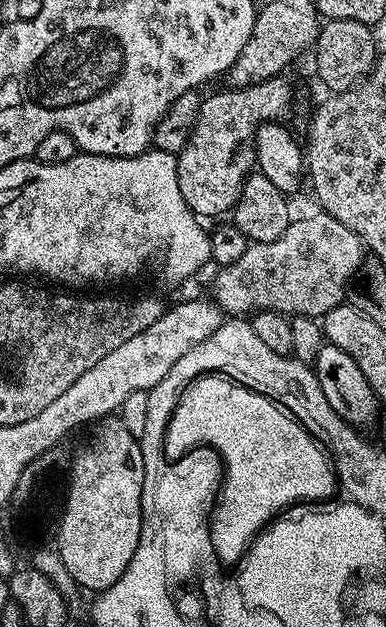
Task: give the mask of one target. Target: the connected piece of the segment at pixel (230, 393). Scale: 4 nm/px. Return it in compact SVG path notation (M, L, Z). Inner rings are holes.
M227 362L227 363L225 363L225 364L224 364L224 365L220 365L220 366L219 366L219 368L211 368L211 369L209 369L209 368L207 368L207 369L206 369L206 370L203 370L203 371L198 371L198 373L197 373L197 374L194 374L194 375L192 375L192 376L190 376L190 379L186 379L186 382L184 382L184 383L182 383L182 385L181 385L181 387L177 387L177 388L178 388L178 393L177 393L177 394L176 394L176 396L174 396L174 405L173 405L173 407L172 407L172 408L170 408L170 413L169 413L169 415L167 415L167 419L166 419L166 424L165 424L165 427L164 427L164 428L162 428L162 444L161 444L161 449L162 449L162 457L190 457L190 455L192 455L192 453L196 453L196 451L210 451L210 453L214 453L214 455L216 455L216 459L218 459L218 481L216 481L216 489L214 489L214 495L212 495L212 501L208 501L208 507L206 507L206 509L212 509L212 513L216 513L216 521L214 521L214 545L216 545L216 549L218 549L218 551L220 551L220 555L222 555L222 557L224 557L224 559L226 559L226 561L232 561L232 559L236 559L236 557L238 557L238 555L240 555L240 553L245 553L245 551L246 551L246 550L248 550L248 549L249 549L249 548L250 548L250 545L256 545L256 543L258 543L258 541L259 541L259 539L260 539L260 537L262 537L262 535L264 535L264 533L266 533L266 531L268 531L268 529L270 529L270 527L272 527L272 525L276 525L276 523L278 523L278 521L280 521L280 519L284 519L284 517L288 517L288 515L290 515L290 513L294 513L294 511L298 511L298 509L318 509L318 511L320 511L320 515L324 515L324 513L331 513L331 512L336 512L336 511L338 511L338 507L339 507L339 506L341 506L341 505L342 505L342 504L343 504L343 499L344 499L344 498L345 498L345 495L346 495L346 489L345 489L345 487L343 487L343 485L342 485L342 483L341 483L341 481L340 481L340 477L339 477L339 474L338 474L338 472L337 472L337 455L334 455L334 451L330 451L330 448L328 448L328 447L326 447L326 442L323 442L323 440L322 440L322 438L320 438L320 437L314 437L314 436L313 436L313 435L312 435L312 433L311 433L311 432L310 432L310 430L308 430L308 428L306 428L306 427L294 427L294 425L292 425L292 420L294 420L294 418L293 418L293 417L292 417L292 413L291 413L291 412L290 412L290 411L289 411L289 409L288 409L288 408L287 408L287 407L280 407L280 406L278 406L278 404L277 404L277 403L273 403L273 402L272 402L272 400L271 400L271 399L269 399L269 398L268 398L268 397L264 397L264 396L263 396L263 395L261 395L261 394L260 394L260 393L256 393L256 392L255 392L255 391L254 391L254 388L252 388L252 387L241 387L241 385L239 385L239 382L238 382L238 380L237 380L237 375L234 375L234 374L233 374L233 373L232 373L232 372L231 372L231 371L230 371L230 370L229 370L229 369L228 369L228 362ZM277 407L278 407L278 439L276 439L276 437L274 437L274 429L272 429L272 425L270 425L270 429L264 429L264 423L266 423L266 417L268 417L268 415L270 415L270 413L272 413L272 417L274 417L274 413L276 413L276 408L277 408ZM288 439L294 439L294 457L296 457L296 461L298 461L298 463L296 463L296 467L294 467L294 463L292 463L292 459L288 459L288 457L286 457L286 455L288 455L288 449L290 449L290 447L288 447Z

